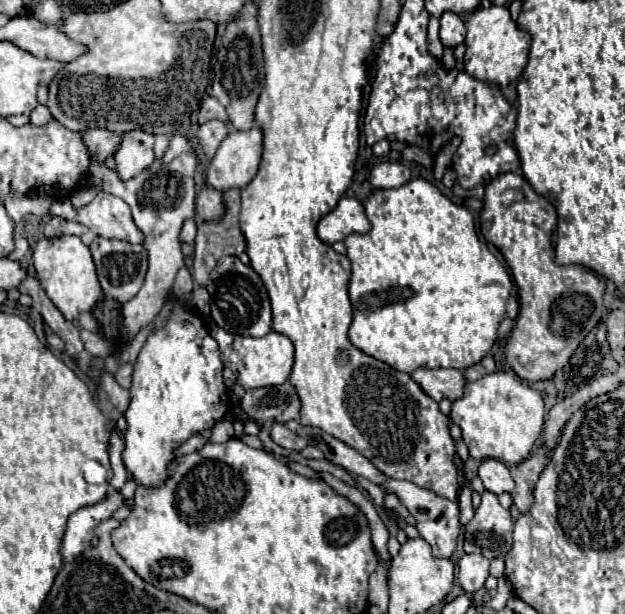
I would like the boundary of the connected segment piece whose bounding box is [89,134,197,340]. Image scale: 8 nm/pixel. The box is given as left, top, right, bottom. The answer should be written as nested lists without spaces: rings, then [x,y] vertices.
[[[173,134],[169,138],[169,148],[167,148],[165,156],[153,160],[153,164],[147,170],[143,170],[141,174],[137,174],[131,180],[124,182],[116,171],[101,165],[104,164],[91,162],[89,180],[102,191],[123,198],[131,206],[133,220],[137,222],[137,228],[145,234],[145,250],[149,254],[149,270],[147,270],[141,290],[137,292],[137,296],[133,300],[129,300],[129,302],[125,302],[125,306],[121,306],[121,318],[123,318],[121,332],[123,332],[125,340],[131,340],[141,328],[149,326],[153,322],[153,318],[161,312],[163,304],[169,298],[175,274],[179,272],[179,268],[183,268],[179,230],[187,218],[195,216],[197,156],[191,148],[191,142],[185,136]]]

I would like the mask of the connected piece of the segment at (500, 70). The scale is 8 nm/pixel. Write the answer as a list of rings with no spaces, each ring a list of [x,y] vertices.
[[[491,6],[491,8],[479,8],[471,14],[467,20],[467,36],[465,36],[465,72],[477,80],[483,80],[487,84],[495,86],[507,86],[515,82],[529,60],[529,46],[531,36],[511,20],[509,10],[503,6]]]

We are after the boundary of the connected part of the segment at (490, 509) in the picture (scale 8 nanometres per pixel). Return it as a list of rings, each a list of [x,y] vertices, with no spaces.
[[[493,492],[481,494],[481,504],[475,510],[473,520],[465,526],[465,552],[481,552],[485,558],[503,558],[513,546],[513,518],[509,510],[505,510]]]

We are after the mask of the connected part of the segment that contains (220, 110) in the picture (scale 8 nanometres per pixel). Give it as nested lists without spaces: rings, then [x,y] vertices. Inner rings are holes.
[[[205,96],[201,102],[201,110],[199,110],[199,124],[207,122],[207,120],[221,120],[227,122],[227,114],[225,108],[213,98],[213,96]]]

